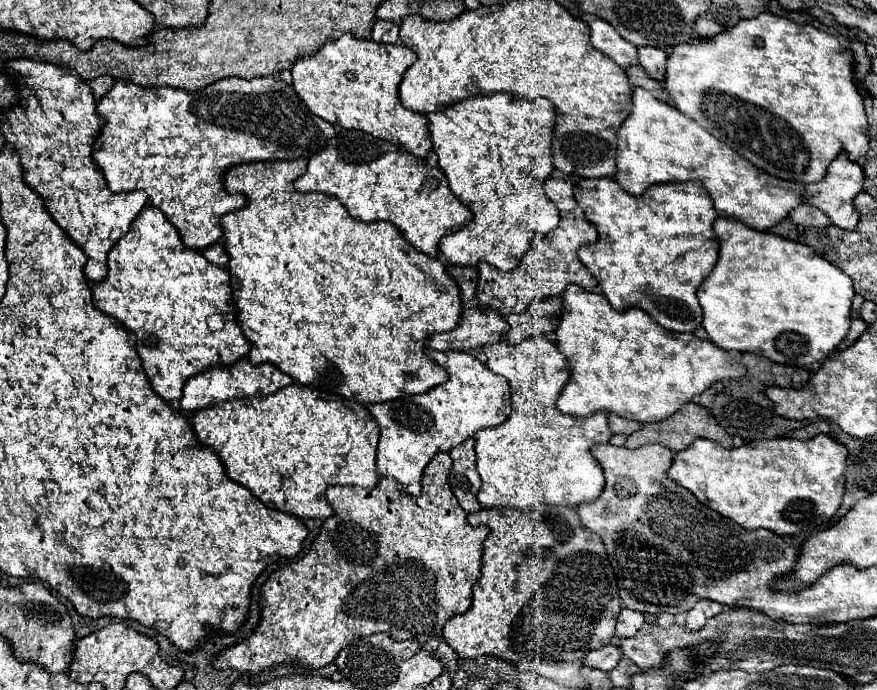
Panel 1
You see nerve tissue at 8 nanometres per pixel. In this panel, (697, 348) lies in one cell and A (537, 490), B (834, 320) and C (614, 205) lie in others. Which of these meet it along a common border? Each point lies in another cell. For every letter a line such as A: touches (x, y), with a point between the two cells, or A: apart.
A: touches (565, 384)
B: touches (718, 346)
C: touches (647, 313)

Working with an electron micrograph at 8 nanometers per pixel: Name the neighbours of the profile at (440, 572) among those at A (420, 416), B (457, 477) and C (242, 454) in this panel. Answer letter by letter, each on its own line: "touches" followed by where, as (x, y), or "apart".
A: touches (422, 473)
B: touches (450, 485)
C: touches (341, 485)

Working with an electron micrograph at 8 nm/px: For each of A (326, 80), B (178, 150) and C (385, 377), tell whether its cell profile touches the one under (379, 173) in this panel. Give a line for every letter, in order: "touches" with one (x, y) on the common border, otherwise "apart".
A: touches (384, 140)
B: touches (325, 142)
C: touches (358, 219)

